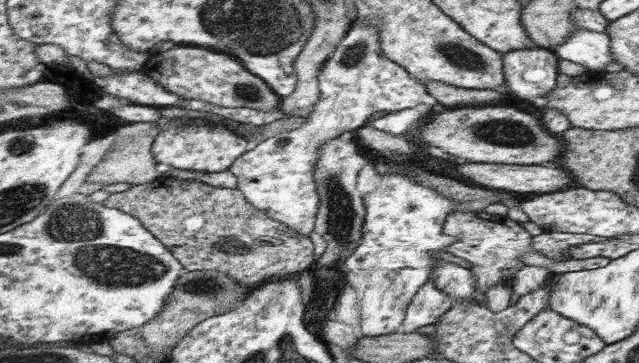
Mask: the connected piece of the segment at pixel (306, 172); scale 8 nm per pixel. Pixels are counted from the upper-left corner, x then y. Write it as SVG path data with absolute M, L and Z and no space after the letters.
M357 18L354 27L346 32L337 50L330 59L326 59L322 71L318 75L321 84L321 99L313 106L311 114L304 124L294 130L278 133L262 142L258 142L238 157L228 169L237 179L235 187L238 188L245 200L255 208L266 212L266 215L286 224L291 230L307 236L313 231L315 215L319 206L318 194L313 182L314 162L319 147L338 134L352 132L360 128L365 119L376 112L393 112L412 108L422 103L420 97L427 93L425 85L414 79L405 68L401 68L392 60L386 59L380 46L380 31L373 23L359 23Z

